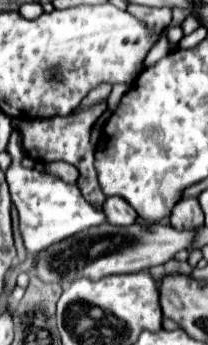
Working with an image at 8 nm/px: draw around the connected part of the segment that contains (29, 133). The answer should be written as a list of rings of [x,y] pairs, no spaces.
[[[99,102],[93,104],[89,108],[83,108],[75,114],[69,116],[55,116],[55,118],[35,118],[35,120],[21,120],[19,122],[19,132],[23,132],[23,142],[35,142],[35,148],[27,146],[27,156],[33,160],[41,160],[41,162],[69,162],[79,170],[79,190],[83,192],[83,198],[101,210],[103,202],[105,202],[105,194],[99,188],[97,182],[97,172],[93,166],[93,152],[95,146],[91,144],[91,128],[95,124],[95,120],[107,110],[107,102]]]

